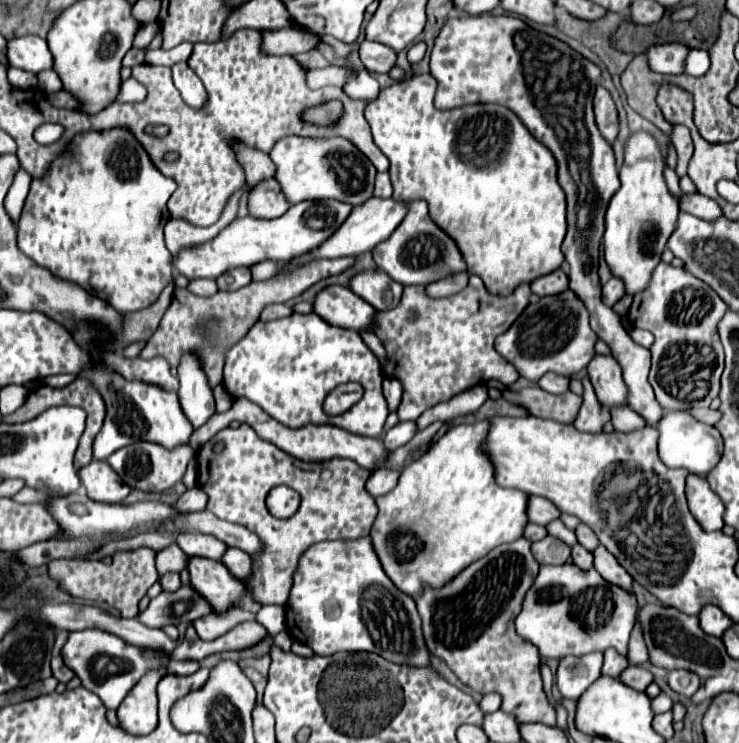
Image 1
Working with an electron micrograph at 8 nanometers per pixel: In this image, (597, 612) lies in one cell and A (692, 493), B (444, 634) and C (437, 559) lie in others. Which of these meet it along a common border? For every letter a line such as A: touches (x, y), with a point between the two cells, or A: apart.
A: apart
B: touches (519, 613)
C: apart

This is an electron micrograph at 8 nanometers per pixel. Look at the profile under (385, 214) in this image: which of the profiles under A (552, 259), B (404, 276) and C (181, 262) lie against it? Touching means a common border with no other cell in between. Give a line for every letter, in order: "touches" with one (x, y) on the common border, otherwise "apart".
A: touches (400, 199)
B: touches (395, 229)
C: touches (325, 241)

